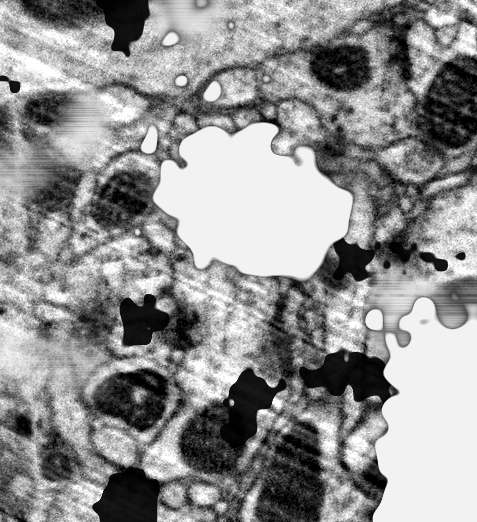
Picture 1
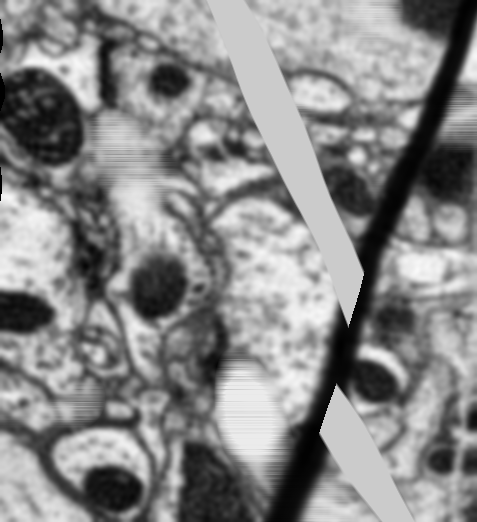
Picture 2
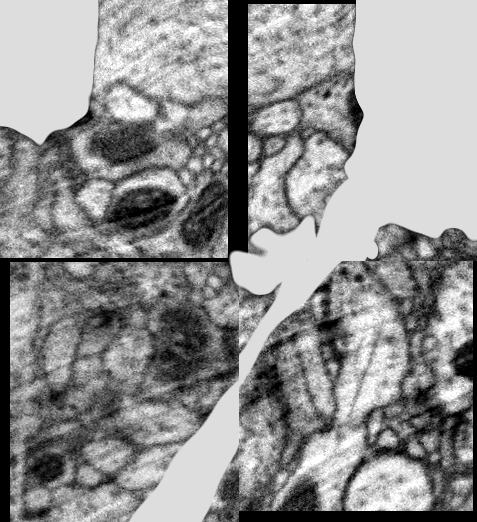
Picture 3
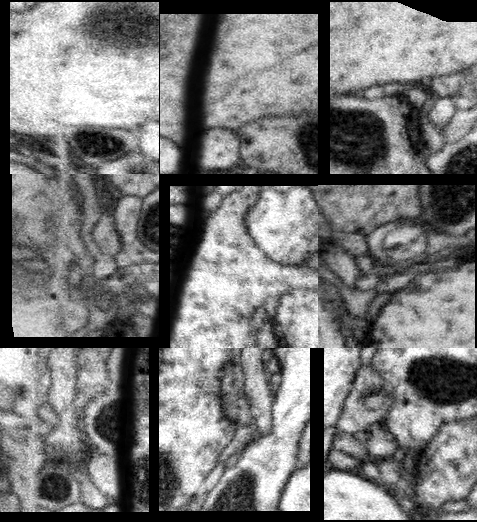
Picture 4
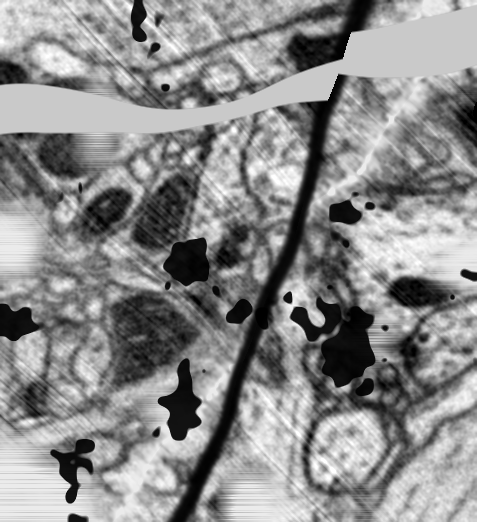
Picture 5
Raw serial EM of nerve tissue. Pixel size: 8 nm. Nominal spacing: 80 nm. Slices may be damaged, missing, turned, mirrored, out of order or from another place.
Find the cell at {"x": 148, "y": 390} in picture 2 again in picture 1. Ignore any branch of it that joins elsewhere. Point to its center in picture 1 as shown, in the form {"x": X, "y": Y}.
{"x": 354, "y": 409}

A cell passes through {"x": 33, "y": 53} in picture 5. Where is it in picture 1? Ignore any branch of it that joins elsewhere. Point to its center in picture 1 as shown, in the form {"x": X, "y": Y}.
{"x": 120, "y": 106}

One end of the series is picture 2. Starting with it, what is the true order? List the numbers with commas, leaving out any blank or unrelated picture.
2, 1, 4, 3, 5

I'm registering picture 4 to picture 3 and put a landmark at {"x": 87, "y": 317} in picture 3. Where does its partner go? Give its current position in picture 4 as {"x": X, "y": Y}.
{"x": 107, "y": 326}

